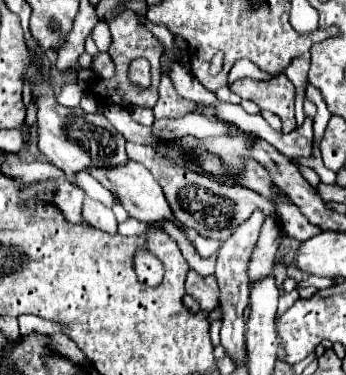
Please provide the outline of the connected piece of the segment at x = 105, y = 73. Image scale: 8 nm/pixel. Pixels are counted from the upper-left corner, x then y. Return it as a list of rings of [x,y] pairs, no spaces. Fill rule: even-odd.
[[[100,53],[94,59],[94,67],[92,69],[100,79],[112,79],[114,73],[116,73],[116,65],[114,65],[114,61],[112,61],[112,57],[108,53]]]

